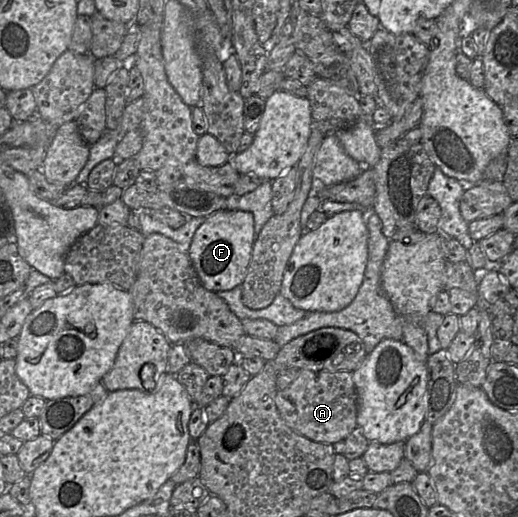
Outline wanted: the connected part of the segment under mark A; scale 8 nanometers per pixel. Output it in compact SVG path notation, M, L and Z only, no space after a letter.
M298 369L297 378L283 390L278 390L275 403L281 418L296 433L323 444L333 445L345 440L357 427L357 393L350 371L311 371Z

